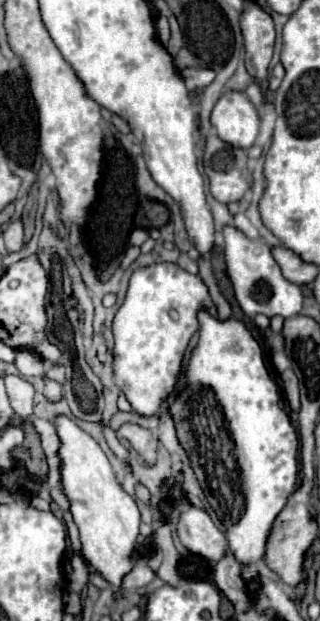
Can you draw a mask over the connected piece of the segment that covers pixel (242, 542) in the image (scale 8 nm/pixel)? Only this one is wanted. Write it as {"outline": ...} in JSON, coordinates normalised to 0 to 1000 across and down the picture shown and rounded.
{"outline":[[[625,501],[619,507],[625,514],[625,549],[613,556],[613,562],[600,565],[600,575],[594,575],[594,591],[588,591],[588,623],[569,636],[550,639],[544,652],[531,655],[531,665],[544,671],[544,681],[550,681],[550,694],[556,694],[556,707],[569,713],[569,720],[581,723],[581,729],[594,733],[594,742],[600,742],[600,752],[606,752],[606,762],[656,807],[656,813],[669,816],[669,823],[681,826],[688,839],[700,842],[706,849],[706,865],[713,865],[713,884],[719,890],[738,897],[738,903],[750,903],[756,910],[756,932],[769,939],[769,955],[781,965],[800,965],[800,952],[813,952],[813,916],[806,910],[825,907],[825,897],[831,897],[831,874],[838,874],[838,865],[850,858],[850,845],[856,845],[856,836],[869,833],[869,826],[888,820],[900,800],[919,794],[919,781],[925,781],[925,768],[931,768],[931,700],[925,700],[925,691],[906,684],[906,671],[894,668],[894,662],[869,652],[875,649],[875,639],[869,639],[869,623],[863,617],[844,610],[838,597],[831,597],[831,588],[825,588],[825,572],[819,572],[819,562],[813,556],[800,552],[800,546],[788,543],[788,536],[769,530],[769,523],[744,514],[719,514],[719,517],[681,517],[669,510],[656,510],[644,501]]]}

